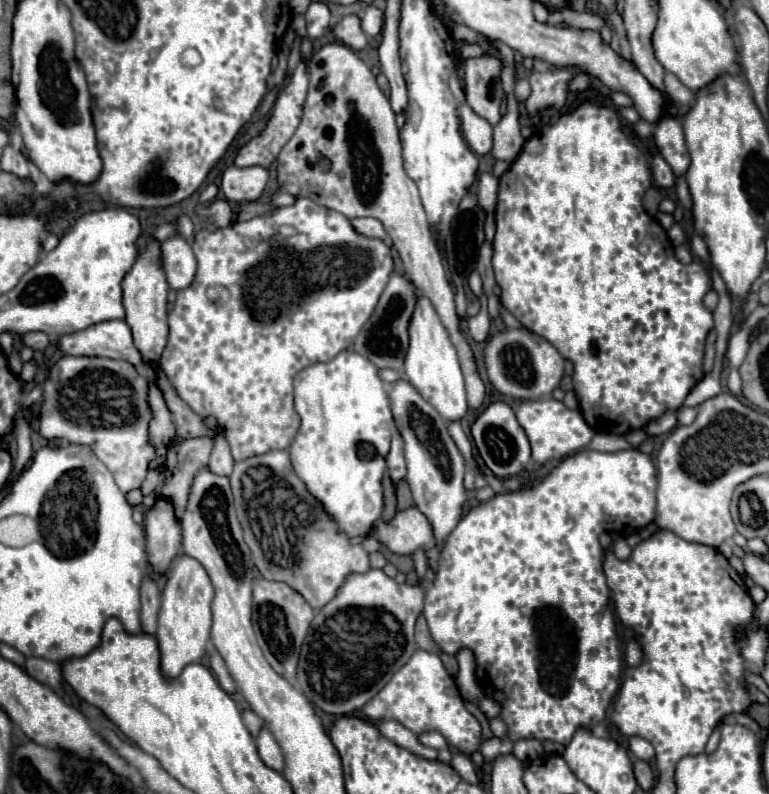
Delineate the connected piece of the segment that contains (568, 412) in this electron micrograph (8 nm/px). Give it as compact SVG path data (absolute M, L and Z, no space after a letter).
M542 399L542 401L522 401L516 409L516 419L528 435L532 445L532 459L540 465L548 459L562 459L590 443L594 437L594 429L584 421L580 411L568 409L562 401L556 399Z

